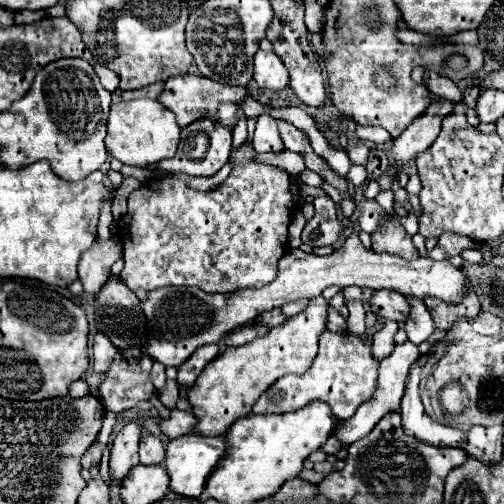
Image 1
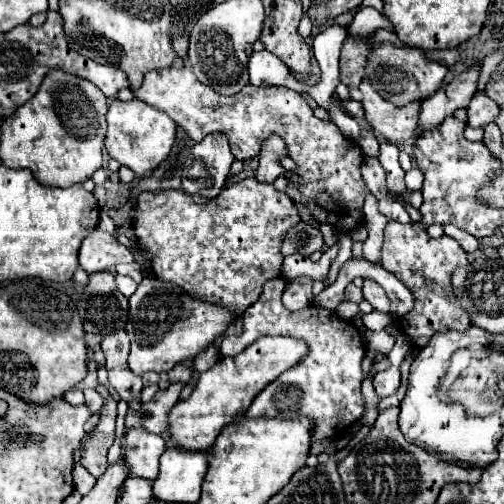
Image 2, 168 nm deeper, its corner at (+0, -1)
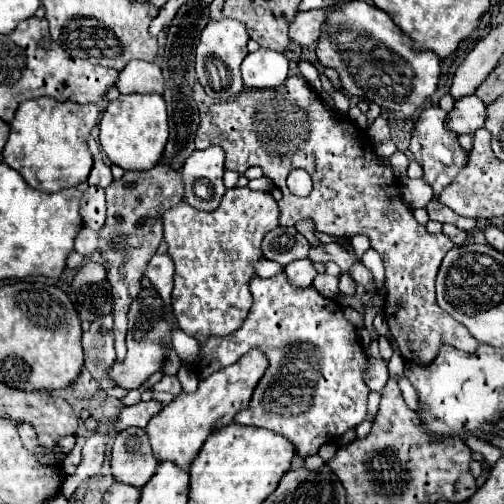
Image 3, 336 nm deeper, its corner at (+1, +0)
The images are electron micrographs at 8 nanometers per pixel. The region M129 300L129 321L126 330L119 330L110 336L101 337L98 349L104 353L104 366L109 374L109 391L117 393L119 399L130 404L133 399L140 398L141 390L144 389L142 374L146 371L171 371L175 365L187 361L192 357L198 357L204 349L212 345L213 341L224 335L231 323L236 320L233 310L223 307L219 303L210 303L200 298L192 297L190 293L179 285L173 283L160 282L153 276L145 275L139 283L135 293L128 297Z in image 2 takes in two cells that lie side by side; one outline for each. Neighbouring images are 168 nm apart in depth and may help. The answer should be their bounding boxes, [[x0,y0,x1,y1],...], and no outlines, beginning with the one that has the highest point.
[[126,275,236,376],[98,330,144,404]]

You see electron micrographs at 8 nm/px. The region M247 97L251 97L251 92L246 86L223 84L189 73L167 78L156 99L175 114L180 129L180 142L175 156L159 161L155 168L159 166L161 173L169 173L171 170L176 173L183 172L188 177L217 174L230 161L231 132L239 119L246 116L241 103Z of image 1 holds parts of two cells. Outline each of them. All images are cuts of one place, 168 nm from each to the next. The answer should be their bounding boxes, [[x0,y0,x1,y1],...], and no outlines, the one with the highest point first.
[[156,73,251,131],[155,118,232,177]]

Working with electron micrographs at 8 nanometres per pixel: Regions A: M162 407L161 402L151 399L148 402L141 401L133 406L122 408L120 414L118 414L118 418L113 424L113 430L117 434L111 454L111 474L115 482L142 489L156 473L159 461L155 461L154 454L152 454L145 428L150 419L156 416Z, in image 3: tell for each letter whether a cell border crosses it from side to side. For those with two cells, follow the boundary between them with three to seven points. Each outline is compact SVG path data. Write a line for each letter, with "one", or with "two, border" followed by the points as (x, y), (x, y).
A: two, border (144, 429), (131, 426), (117, 433)

